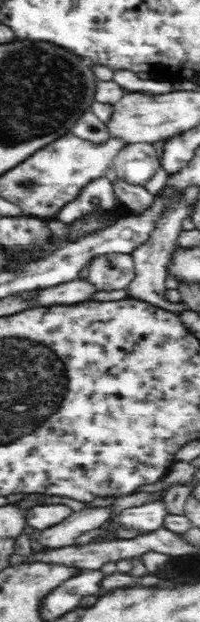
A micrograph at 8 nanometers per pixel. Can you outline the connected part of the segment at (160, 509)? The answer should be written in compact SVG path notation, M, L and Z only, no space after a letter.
M151 500L147 504L123 510L115 520L123 520L125 528L139 528L139 530L155 530L163 526L165 518L165 502Z

